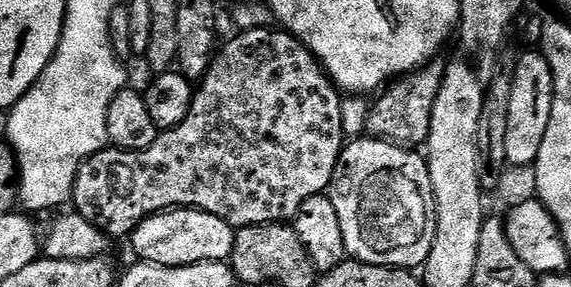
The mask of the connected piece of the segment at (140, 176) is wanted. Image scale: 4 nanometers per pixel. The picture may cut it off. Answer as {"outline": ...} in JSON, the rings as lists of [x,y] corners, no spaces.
{"outline":[[[274,27],[254,28],[248,32],[240,31],[227,45],[214,53],[209,70],[198,81],[195,88],[195,97],[189,106],[189,114],[181,126],[160,131],[159,137],[140,152],[126,152],[124,148],[108,146],[103,151],[93,154],[77,170],[75,190],[73,193],[73,208],[80,216],[84,216],[90,224],[101,229],[109,238],[115,236],[130,237],[131,232],[145,218],[156,216],[158,212],[165,212],[172,208],[196,208],[209,214],[217,214],[232,228],[238,230],[248,228],[254,224],[278,224],[290,221],[301,210],[301,206],[309,198],[326,193],[331,187],[333,170],[337,166],[339,156],[343,153],[345,137],[343,134],[343,100],[340,89],[331,83],[330,76],[323,71],[322,64],[315,55],[303,45],[297,37],[286,30],[275,32]]]}

